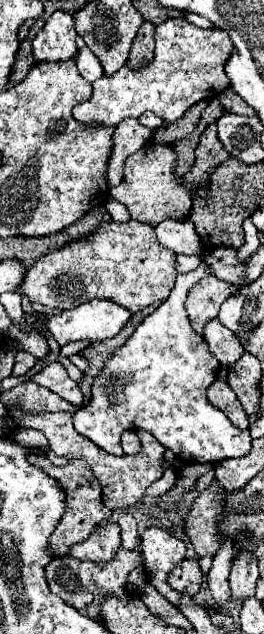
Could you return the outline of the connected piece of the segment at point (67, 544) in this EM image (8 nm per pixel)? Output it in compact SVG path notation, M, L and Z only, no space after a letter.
M31 454L27 458L27 462L31 462L33 466L39 466L47 476L51 476L53 480L57 480L57 484L65 492L67 510L63 512L63 518L57 522L57 526L55 526L55 530L53 530L53 534L49 538L49 552L51 552L53 558L67 556L69 550L71 550L71 546L87 540L89 534L97 526L107 524L113 512L103 506L103 502L101 502L101 486L97 482L97 478L93 476L91 468L87 468L85 460L69 460L65 466L55 466L45 454Z

